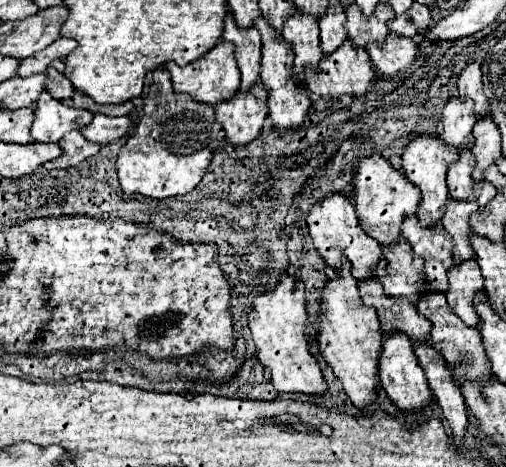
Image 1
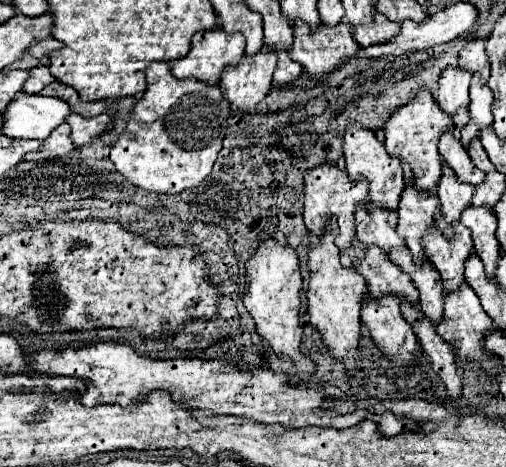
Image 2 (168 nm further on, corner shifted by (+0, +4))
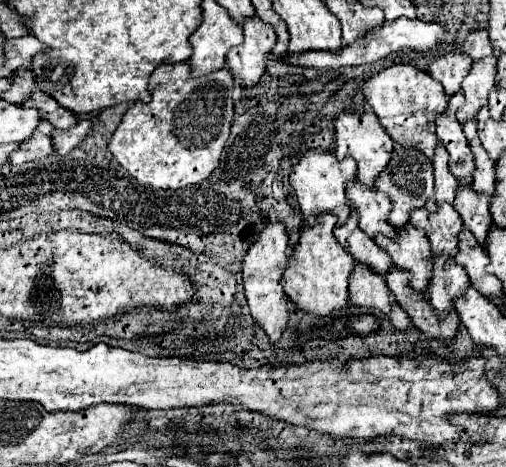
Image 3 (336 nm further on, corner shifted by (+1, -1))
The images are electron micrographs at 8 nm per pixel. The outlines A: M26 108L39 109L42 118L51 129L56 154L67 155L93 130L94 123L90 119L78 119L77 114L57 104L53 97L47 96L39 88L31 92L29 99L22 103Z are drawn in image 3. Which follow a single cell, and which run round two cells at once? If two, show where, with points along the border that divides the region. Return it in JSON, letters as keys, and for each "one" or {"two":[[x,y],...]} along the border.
{"A":{"two":[[80,120],[69,128],[53,128]]}}

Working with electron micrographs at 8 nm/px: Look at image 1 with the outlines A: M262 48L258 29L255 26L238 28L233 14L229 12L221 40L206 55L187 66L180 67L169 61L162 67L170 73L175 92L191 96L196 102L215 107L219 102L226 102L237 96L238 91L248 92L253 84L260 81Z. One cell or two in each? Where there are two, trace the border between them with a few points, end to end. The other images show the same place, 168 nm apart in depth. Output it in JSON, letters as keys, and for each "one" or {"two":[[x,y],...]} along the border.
{"A":{"two":[[221,39],[227,40],[233,46],[233,58],[240,72],[239,90]]}}

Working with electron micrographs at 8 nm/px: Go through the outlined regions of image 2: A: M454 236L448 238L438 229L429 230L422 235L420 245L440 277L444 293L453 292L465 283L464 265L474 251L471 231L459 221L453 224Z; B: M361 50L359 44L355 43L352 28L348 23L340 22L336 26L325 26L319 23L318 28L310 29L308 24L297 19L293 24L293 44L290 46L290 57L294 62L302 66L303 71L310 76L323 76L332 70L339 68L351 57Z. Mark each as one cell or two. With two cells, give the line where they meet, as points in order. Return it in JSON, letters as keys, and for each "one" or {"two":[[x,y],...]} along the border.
{"A":"one","B":"one"}

